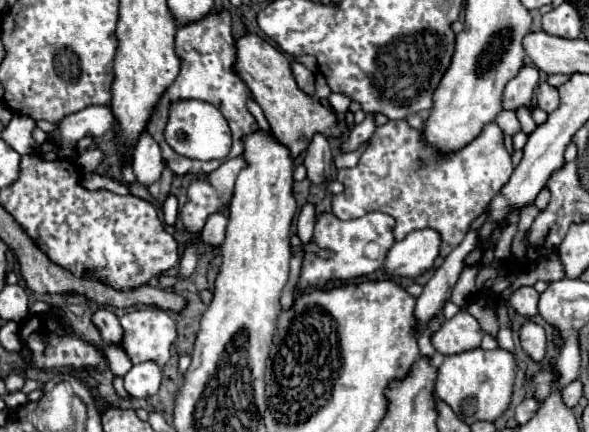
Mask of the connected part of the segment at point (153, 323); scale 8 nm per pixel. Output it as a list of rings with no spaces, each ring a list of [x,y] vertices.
[[[158,307],[132,311],[120,323],[124,329],[120,347],[130,355],[132,363],[154,361],[160,367],[166,365],[176,339],[176,323],[166,311]]]

